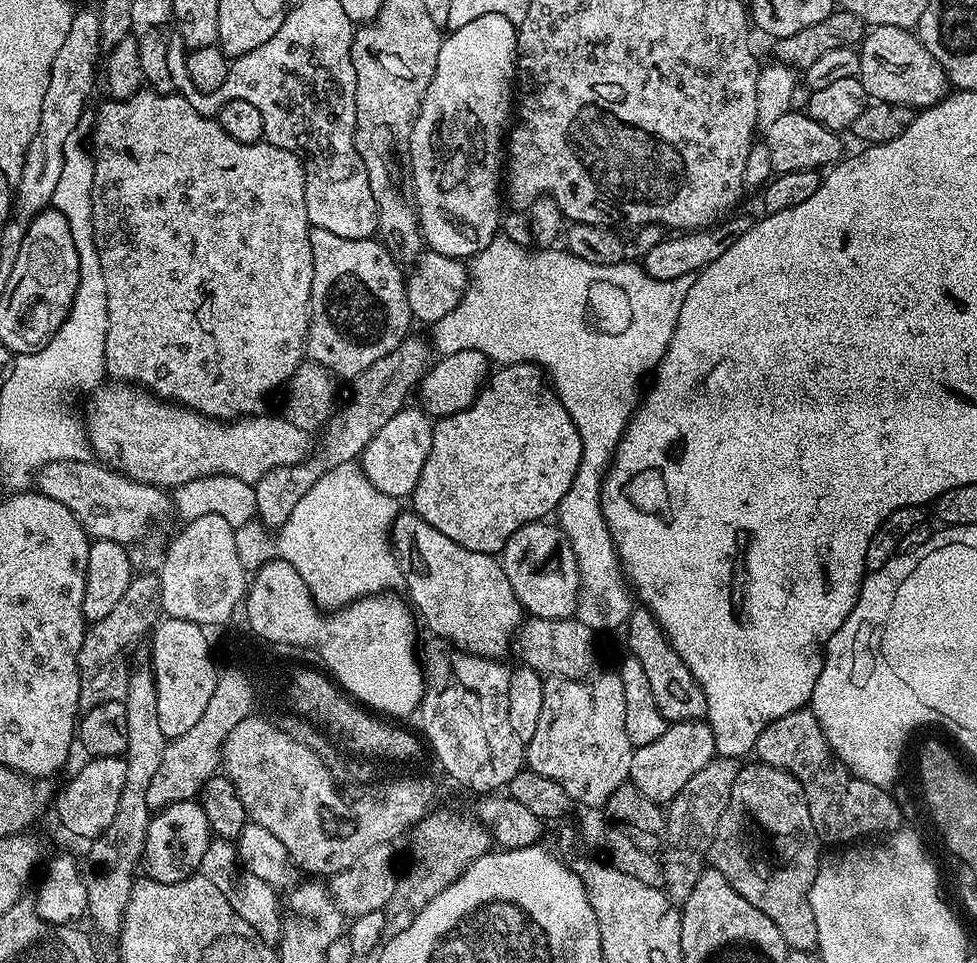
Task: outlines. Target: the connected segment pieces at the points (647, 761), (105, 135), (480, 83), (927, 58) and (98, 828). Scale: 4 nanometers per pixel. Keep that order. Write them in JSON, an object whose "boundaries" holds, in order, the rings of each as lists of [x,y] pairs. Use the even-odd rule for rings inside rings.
{"boundaries":[[[[704,720],[669,723],[662,738],[633,751],[628,779],[638,790],[642,790],[642,794],[646,794],[646,798],[650,798],[650,802],[667,806],[680,793],[682,786],[686,786],[686,782],[690,782],[690,778],[702,770],[702,766],[715,759],[714,734],[712,727]]],[[[144,90],[144,91],[141,91],[141,92],[140,92],[140,93],[139,93],[139,94],[137,94],[137,95],[134,95],[134,96],[131,96],[131,98],[130,98],[130,99],[129,99],[129,100],[114,100],[114,99],[111,99],[111,98],[108,98],[108,99],[105,99],[105,101],[106,101],[106,102],[105,102],[105,104],[104,104],[104,105],[102,105],[102,106],[101,106],[101,108],[100,108],[100,109],[98,109],[98,110],[97,110],[97,112],[96,112],[96,129],[94,129],[94,130],[93,130],[93,132],[92,132],[92,154],[91,154],[91,153],[90,153],[90,179],[91,179],[91,181],[92,181],[92,217],[93,217],[93,218],[94,218],[94,246],[95,246],[95,247],[96,247],[96,249],[97,249],[97,250],[98,250],[98,262],[102,262],[102,278],[106,278],[106,310],[107,310],[107,311],[108,311],[108,325],[107,325],[107,326],[106,326],[106,350],[105,350],[105,351],[104,351],[104,370],[105,370],[105,373],[107,373],[107,375],[108,375],[108,376],[109,376],[109,377],[111,377],[111,379],[112,379],[112,380],[113,380],[113,381],[116,381],[116,382],[123,382],[123,383],[126,383],[126,384],[134,384],[134,385],[137,385],[137,386],[139,386],[139,387],[141,387],[141,388],[143,388],[143,389],[145,389],[145,390],[147,390],[147,391],[149,391],[149,392],[151,392],[151,393],[152,393],[152,395],[154,395],[154,396],[158,396],[158,397],[160,397],[160,399],[162,399],[162,400],[167,400],[167,401],[169,401],[169,402],[171,402],[171,403],[173,403],[173,404],[175,404],[175,405],[177,405],[177,406],[183,406],[183,407],[186,407],[186,408],[190,408],[190,409],[192,409],[192,411],[194,411],[194,412],[198,412],[198,413],[200,413],[200,415],[202,415],[202,416],[207,416],[207,417],[209,417],[209,418],[211,418],[211,419],[213,419],[213,420],[215,420],[215,421],[217,421],[217,422],[231,422],[231,421],[234,421],[234,420],[239,420],[239,419],[241,419],[241,418],[243,418],[243,417],[245,417],[245,416],[254,416],[254,415],[257,415],[257,414],[260,414],[260,413],[263,413],[263,412],[264,412],[264,411],[265,411],[265,408],[264,408],[264,403],[266,403],[266,402],[267,402],[267,400],[268,400],[268,395],[270,395],[270,394],[271,394],[271,392],[272,392],[272,391],[274,391],[274,390],[275,390],[275,388],[279,388],[279,390],[280,390],[280,389],[283,389],[283,388],[284,388],[284,387],[285,387],[285,385],[287,385],[287,382],[288,382],[288,380],[289,380],[289,379],[290,379],[290,378],[291,378],[291,376],[292,376],[292,375],[293,375],[293,374],[295,374],[295,370],[296,370],[296,368],[297,368],[297,367],[299,367],[299,365],[300,365],[300,364],[301,364],[301,361],[303,361],[303,360],[304,360],[304,359],[305,359],[305,356],[306,356],[306,345],[307,345],[307,342],[308,342],[308,317],[309,317],[309,315],[310,315],[310,294],[311,294],[311,293],[312,293],[312,279],[313,279],[313,278],[314,278],[314,258],[313,258],[313,257],[312,257],[312,251],[311,251],[311,250],[310,250],[310,225],[309,225],[309,222],[308,222],[308,215],[307,215],[307,214],[306,214],[306,186],[305,186],[305,185],[304,185],[304,165],[303,165],[303,164],[301,164],[301,163],[300,163],[300,159],[299,159],[299,158],[297,158],[297,156],[295,156],[295,155],[294,155],[294,153],[293,153],[293,152],[291,152],[291,151],[290,151],[290,150],[282,150],[282,149],[281,149],[281,148],[279,148],[279,147],[278,147],[278,146],[274,146],[274,145],[273,145],[273,144],[269,144],[269,143],[267,143],[267,142],[261,142],[261,143],[258,143],[258,144],[243,144],[243,143],[242,143],[242,142],[238,142],[238,141],[237,141],[237,140],[235,140],[235,139],[234,139],[234,138],[230,138],[230,134],[226,134],[226,130],[222,130],[222,126],[221,126],[221,125],[220,125],[220,121],[219,121],[219,119],[216,119],[216,118],[213,118],[213,117],[210,117],[210,116],[203,116],[203,115],[202,115],[202,114],[198,114],[198,110],[194,110],[194,106],[190,106],[190,102],[186,102],[186,98],[182,98],[182,97],[181,97],[181,96],[175,96],[175,95],[174,95],[174,93],[172,93],[172,92],[157,92],[157,91],[155,91],[155,90]]],[[[484,14],[461,29],[449,31],[440,41],[438,66],[410,134],[420,229],[425,245],[438,254],[471,258],[486,250],[501,231],[502,165],[506,160],[506,129],[514,112],[516,30],[517,25],[501,14]]],[[[875,26],[859,45],[860,75],[858,79],[873,101],[881,104],[901,104],[913,110],[929,108],[949,95],[946,70],[926,50],[915,31],[898,26]]],[[[97,756],[87,761],[72,776],[72,781],[54,796],[54,812],[60,824],[72,836],[81,836],[91,842],[101,836],[118,814],[118,798],[122,798],[122,785],[126,782],[126,760],[118,756]]]]}

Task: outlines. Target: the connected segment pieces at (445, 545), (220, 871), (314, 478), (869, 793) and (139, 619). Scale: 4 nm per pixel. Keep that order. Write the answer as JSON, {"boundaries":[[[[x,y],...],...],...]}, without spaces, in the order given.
{"boundaries":[[[[411,510],[401,511],[392,523],[390,543],[396,554],[402,584],[404,580],[405,586],[408,587],[407,599],[415,615],[424,619],[424,624],[432,631],[429,633],[433,637],[446,640],[464,652],[485,656],[487,660],[500,660],[504,655],[509,655],[512,638],[522,623],[522,607],[515,596],[510,579],[507,578],[506,570],[493,553],[475,552],[466,550],[466,546],[458,546],[454,538],[446,538],[442,530],[434,530],[434,526],[430,526]]],[[[219,838],[209,839],[206,846],[206,854],[202,854],[202,862],[198,869],[199,875],[210,878],[230,906],[234,906],[234,914],[246,922],[265,942],[275,945],[280,939],[280,913],[282,911],[282,900],[275,888],[271,888],[261,878],[243,868],[236,853],[236,845],[231,840]]],[[[410,334],[386,358],[378,358],[374,366],[366,366],[362,374],[351,377],[352,401],[332,413],[322,428],[324,437],[318,440],[314,458],[303,464],[294,466],[278,466],[257,480],[256,490],[256,516],[265,529],[279,530],[290,518],[294,506],[298,506],[298,498],[318,482],[323,472],[337,468],[343,464],[351,464],[364,451],[364,448],[376,434],[409,403],[408,395],[413,395],[414,389],[419,385],[421,378],[428,371],[434,360],[434,352],[429,341],[416,334]]],[[[811,707],[799,708],[770,722],[766,730],[758,734],[754,756],[759,763],[774,766],[800,783],[810,806],[810,822],[816,831],[816,839],[825,845],[848,846],[865,838],[891,834],[901,827],[900,808],[891,796],[893,793],[852,774],[832,753]]],[[[133,575],[126,594],[118,601],[106,618],[93,620],[87,625],[82,646],[77,651],[78,674],[80,675],[80,707],[87,710],[102,702],[123,700],[127,694],[129,669],[124,668],[124,651],[139,636],[147,637],[158,623],[161,615],[159,575]]]]}

